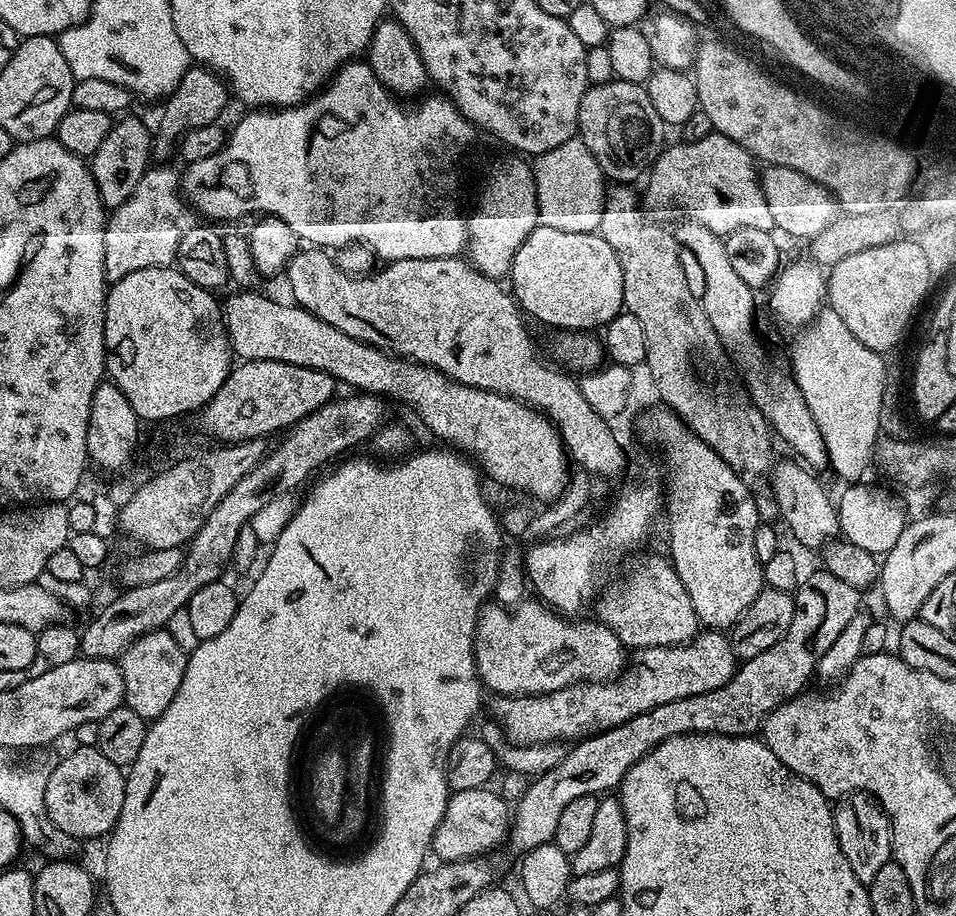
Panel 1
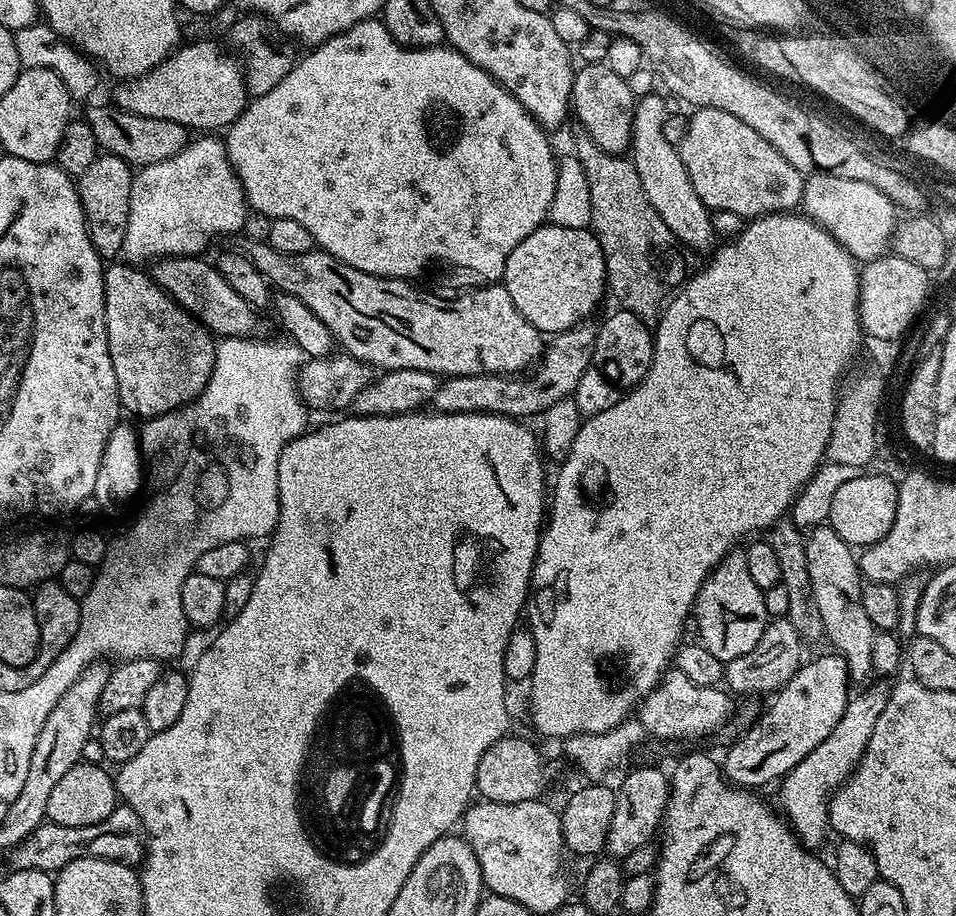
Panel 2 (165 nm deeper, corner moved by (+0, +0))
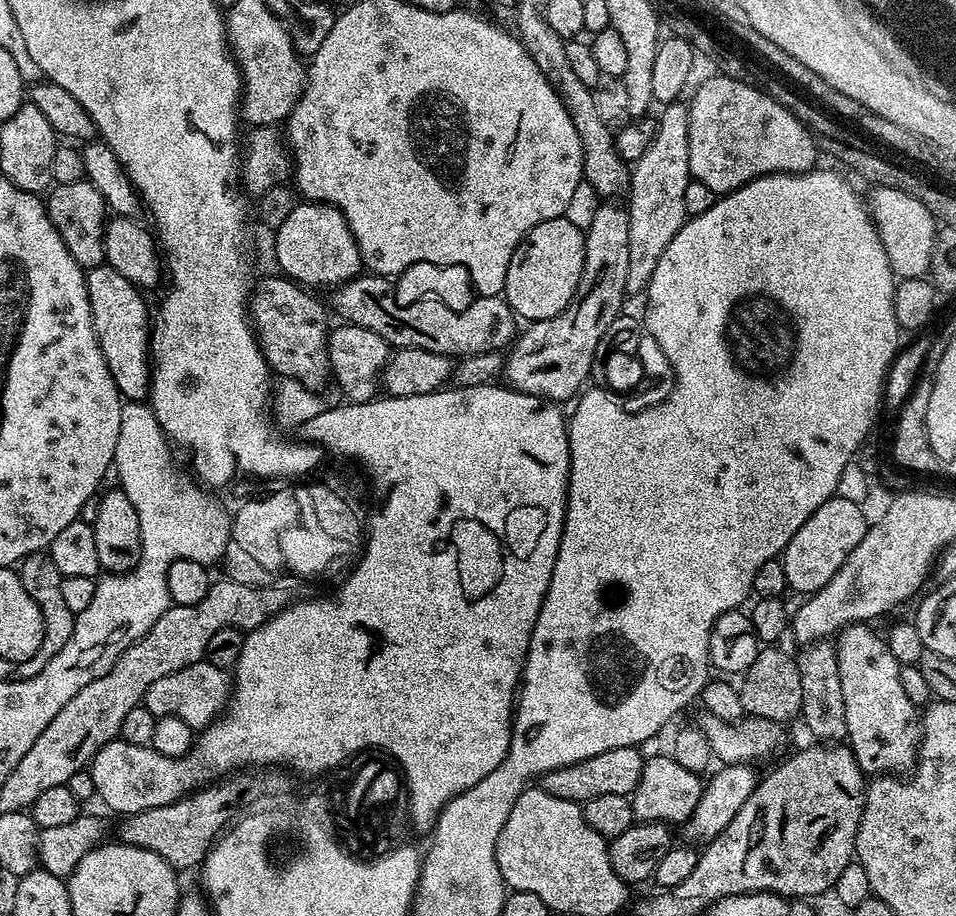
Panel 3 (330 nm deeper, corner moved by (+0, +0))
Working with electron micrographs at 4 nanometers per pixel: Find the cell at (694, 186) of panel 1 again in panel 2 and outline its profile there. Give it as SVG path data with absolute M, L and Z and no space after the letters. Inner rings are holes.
M696 108L688 117L689 128L679 145L680 157L710 210L733 212L745 218L777 212L791 213L804 199L805 173L799 172L761 134L723 109Z

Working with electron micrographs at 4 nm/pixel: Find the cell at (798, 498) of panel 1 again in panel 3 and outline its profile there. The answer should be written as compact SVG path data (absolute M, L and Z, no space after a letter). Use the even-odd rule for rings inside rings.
M859 622L847 624L840 629L834 640L838 654L838 674L842 678L842 695L846 708L847 743L856 755L858 766L865 777L875 778L889 774L908 774L915 769L920 751L922 720L918 715L917 705L906 698L906 690L902 690L900 669L902 665L890 654L887 639L875 632L875 627Z

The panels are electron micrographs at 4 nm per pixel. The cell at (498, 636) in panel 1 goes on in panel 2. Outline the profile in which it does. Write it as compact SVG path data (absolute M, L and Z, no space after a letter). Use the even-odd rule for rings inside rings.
M669 670L660 677L660 683L649 696L645 696L638 705L638 719L642 722L645 733L649 737L658 736L664 740L696 740L699 736L708 736L716 732L728 720L732 712L733 697L720 686L698 686L698 682L690 682L686 674L679 670Z

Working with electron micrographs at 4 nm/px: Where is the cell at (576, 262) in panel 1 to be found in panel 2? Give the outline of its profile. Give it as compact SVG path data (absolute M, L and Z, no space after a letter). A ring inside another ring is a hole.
M551 222L545 223L530 238L522 238L506 258L503 286L510 294L510 302L518 306L518 314L526 318L541 334L564 332L567 328L585 323L588 316L606 296L608 271L604 268L604 255L598 238L588 228L567 228Z

